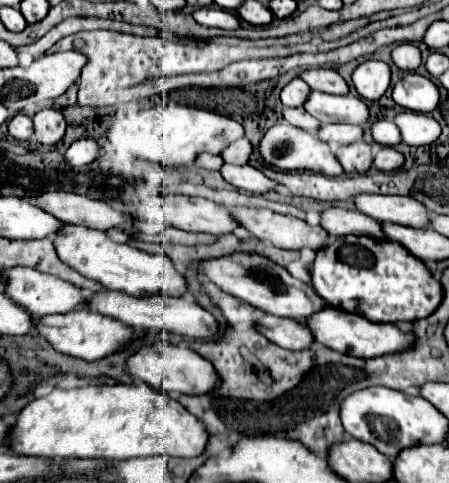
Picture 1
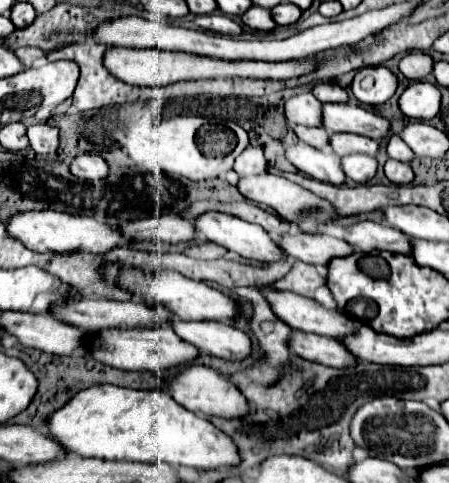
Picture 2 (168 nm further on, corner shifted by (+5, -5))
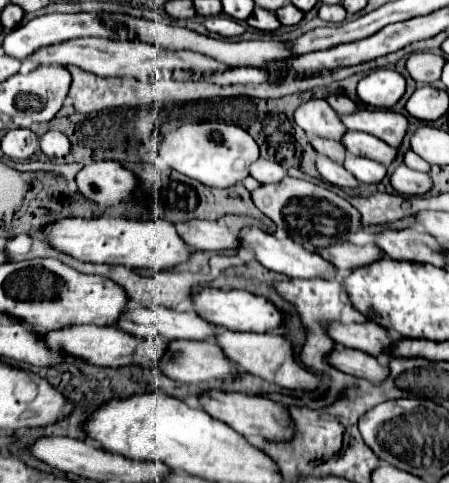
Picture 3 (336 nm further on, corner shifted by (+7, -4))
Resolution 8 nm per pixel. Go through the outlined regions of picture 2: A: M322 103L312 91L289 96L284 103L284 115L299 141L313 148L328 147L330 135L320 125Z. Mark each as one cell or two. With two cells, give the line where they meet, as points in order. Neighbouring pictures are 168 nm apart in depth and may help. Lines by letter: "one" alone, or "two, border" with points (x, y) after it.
A: two, border (291, 126), (294, 123), (320, 126)

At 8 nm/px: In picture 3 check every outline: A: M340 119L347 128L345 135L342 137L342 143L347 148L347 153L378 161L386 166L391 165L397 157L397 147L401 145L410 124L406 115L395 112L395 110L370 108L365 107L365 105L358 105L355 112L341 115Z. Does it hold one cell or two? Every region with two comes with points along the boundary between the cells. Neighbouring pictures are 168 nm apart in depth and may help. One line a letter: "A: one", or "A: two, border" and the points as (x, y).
A: two, border (347, 130), (369, 132), (396, 147)

